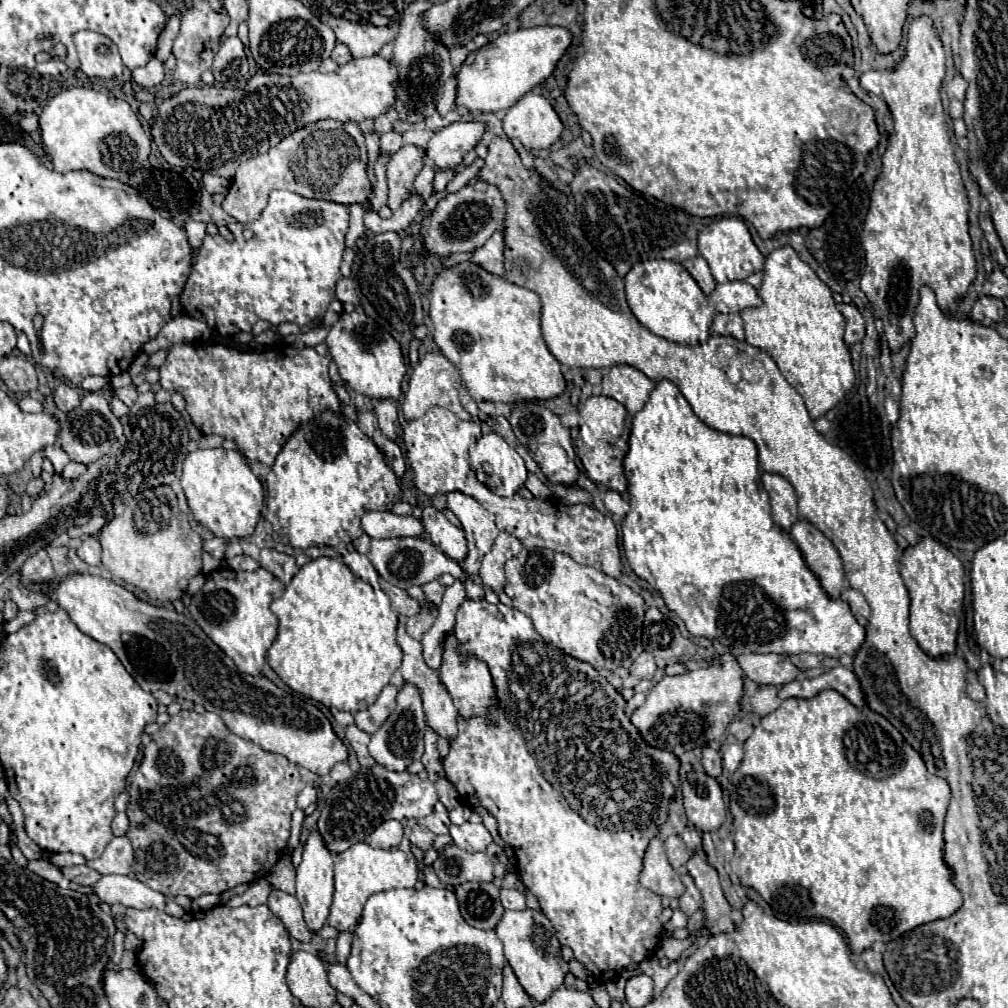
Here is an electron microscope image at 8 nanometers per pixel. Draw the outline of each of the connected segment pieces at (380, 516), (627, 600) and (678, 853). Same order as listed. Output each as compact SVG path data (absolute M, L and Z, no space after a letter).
M368 511L362 521L362 531L374 539L386 537L418 537L424 531L420 519L414 517L400 517L390 511Z
M522 549L516 557L506 561L504 573L504 593L512 599L514 607L532 619L534 629L542 635L544 641L554 643L574 659L590 663L598 671L614 671L616 667L630 667L642 653L640 635L644 619L644 599L628 585L618 583L614 577L608 577L594 567L578 565L570 555L556 553L552 549Z
M670 835L670 837L664 841L664 845L666 845L666 855L668 855L670 865L672 865L674 869L682 869L682 867L688 863L688 859L690 859L690 853L688 853L684 841L682 841L678 835Z

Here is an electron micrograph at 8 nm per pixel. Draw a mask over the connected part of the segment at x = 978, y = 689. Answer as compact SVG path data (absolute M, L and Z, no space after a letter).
M968 671L966 673L966 693L968 693L968 697L970 699L974 699L974 701L984 701L986 699L986 693L984 693L984 687L980 685L980 681L978 681L978 677L976 677L976 673L974 671Z

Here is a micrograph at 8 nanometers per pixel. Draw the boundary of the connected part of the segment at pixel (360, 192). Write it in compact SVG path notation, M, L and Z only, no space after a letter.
M316 121L282 139L268 153L240 163L222 209L240 223L252 223L266 207L268 195L274 189L288 189L302 197L326 199L336 203L360 203L372 199L372 187L366 177L366 145L358 123Z

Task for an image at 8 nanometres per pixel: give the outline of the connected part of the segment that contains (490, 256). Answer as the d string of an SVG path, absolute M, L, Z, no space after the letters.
M496 231L482 247L478 247L472 261L482 265L486 271L504 277L504 231Z

